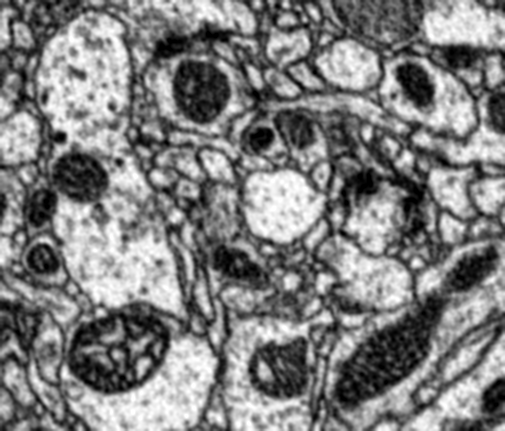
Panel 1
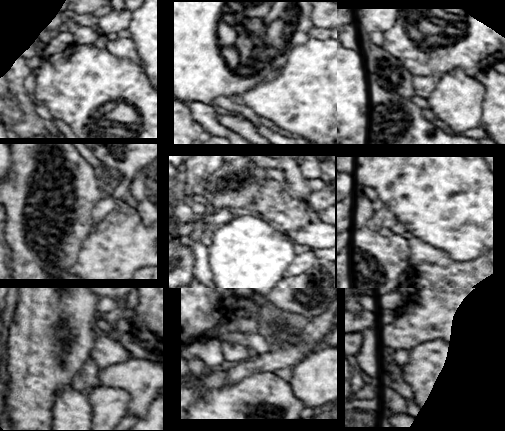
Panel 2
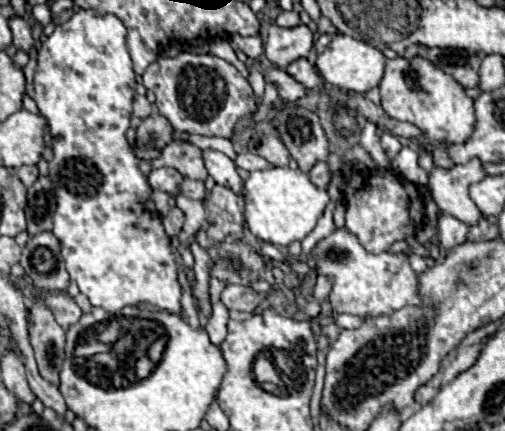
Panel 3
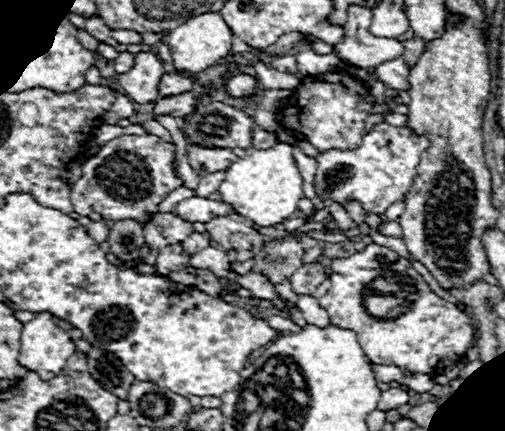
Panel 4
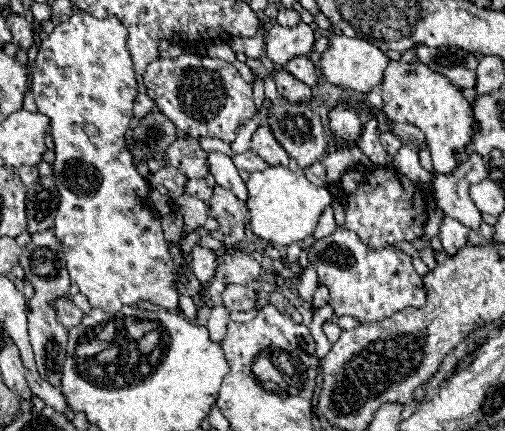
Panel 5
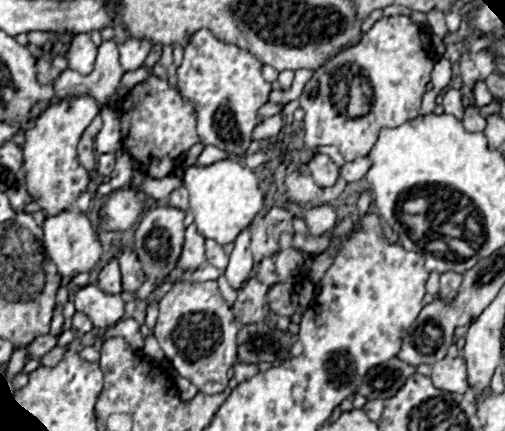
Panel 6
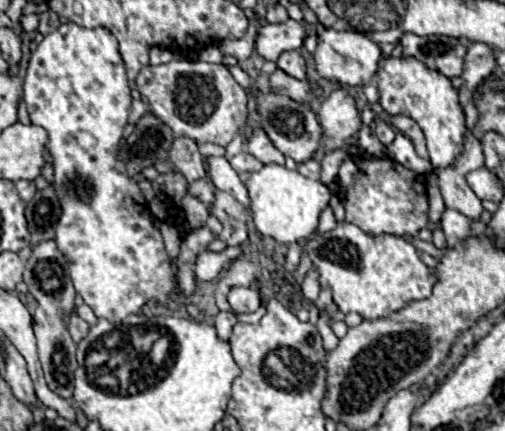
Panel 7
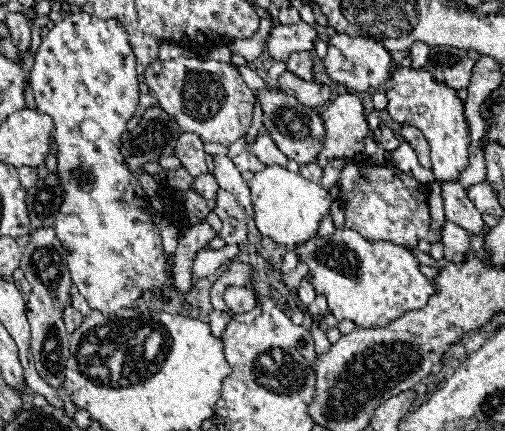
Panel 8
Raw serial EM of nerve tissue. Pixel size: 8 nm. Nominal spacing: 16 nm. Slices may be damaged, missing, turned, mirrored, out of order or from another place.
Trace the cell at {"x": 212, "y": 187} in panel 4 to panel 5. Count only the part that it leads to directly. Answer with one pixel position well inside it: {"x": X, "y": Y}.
{"x": 248, "y": 162}

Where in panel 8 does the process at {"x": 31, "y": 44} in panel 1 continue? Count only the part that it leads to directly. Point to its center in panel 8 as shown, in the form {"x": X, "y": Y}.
{"x": 20, "y": 28}

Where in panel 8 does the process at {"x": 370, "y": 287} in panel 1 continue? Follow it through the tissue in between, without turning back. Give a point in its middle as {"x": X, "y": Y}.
{"x": 371, "y": 283}

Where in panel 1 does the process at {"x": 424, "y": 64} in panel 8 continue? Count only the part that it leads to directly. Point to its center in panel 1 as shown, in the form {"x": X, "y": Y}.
{"x": 468, "y": 66}

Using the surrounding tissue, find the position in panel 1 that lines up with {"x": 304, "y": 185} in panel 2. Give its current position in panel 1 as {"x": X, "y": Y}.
{"x": 191, "y": 211}

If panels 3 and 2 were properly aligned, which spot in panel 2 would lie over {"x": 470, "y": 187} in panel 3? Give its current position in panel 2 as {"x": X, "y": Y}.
{"x": 128, "y": 395}

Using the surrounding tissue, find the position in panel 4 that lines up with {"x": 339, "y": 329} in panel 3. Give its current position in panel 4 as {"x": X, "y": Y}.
{"x": 395, "y": 222}

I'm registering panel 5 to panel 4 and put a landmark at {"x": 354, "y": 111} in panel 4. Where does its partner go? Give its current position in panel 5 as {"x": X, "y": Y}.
{"x": 398, "y": 227}

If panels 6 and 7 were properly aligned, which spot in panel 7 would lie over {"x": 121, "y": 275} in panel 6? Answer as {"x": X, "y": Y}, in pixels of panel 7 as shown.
{"x": 289, "y": 76}

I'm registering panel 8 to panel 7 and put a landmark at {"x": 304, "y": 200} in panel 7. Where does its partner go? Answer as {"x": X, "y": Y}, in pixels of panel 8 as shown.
{"x": 305, "y": 203}

